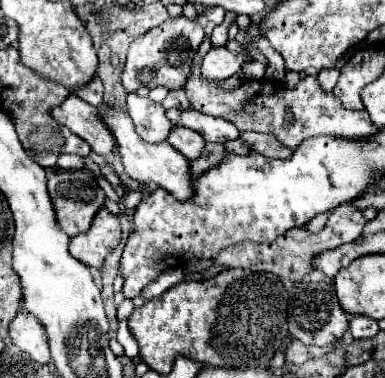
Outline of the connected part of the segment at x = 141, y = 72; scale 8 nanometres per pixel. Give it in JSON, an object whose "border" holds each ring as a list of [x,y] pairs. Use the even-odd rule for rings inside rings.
{"border":[[[186,16],[168,18],[164,24],[138,36],[128,48],[128,60],[122,72],[124,90],[136,92],[136,88],[146,86],[146,82],[148,86],[164,84],[168,90],[178,90],[184,84],[192,64],[192,56],[186,52],[180,52],[180,44],[202,44],[202,40],[204,40],[202,26],[196,20],[188,20]]]}

